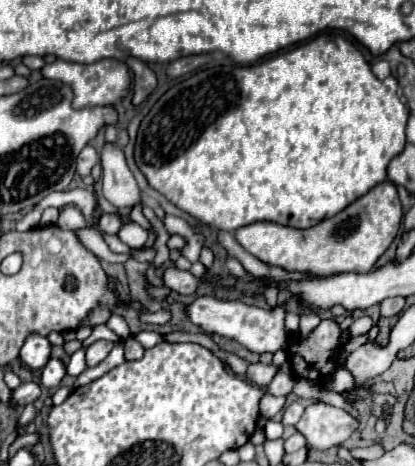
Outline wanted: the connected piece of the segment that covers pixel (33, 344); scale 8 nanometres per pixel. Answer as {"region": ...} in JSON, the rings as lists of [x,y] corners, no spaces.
{"region":[[[30,334],[26,336],[26,342],[20,350],[20,358],[30,366],[30,368],[44,368],[46,362],[50,360],[50,342],[44,336]]]}

